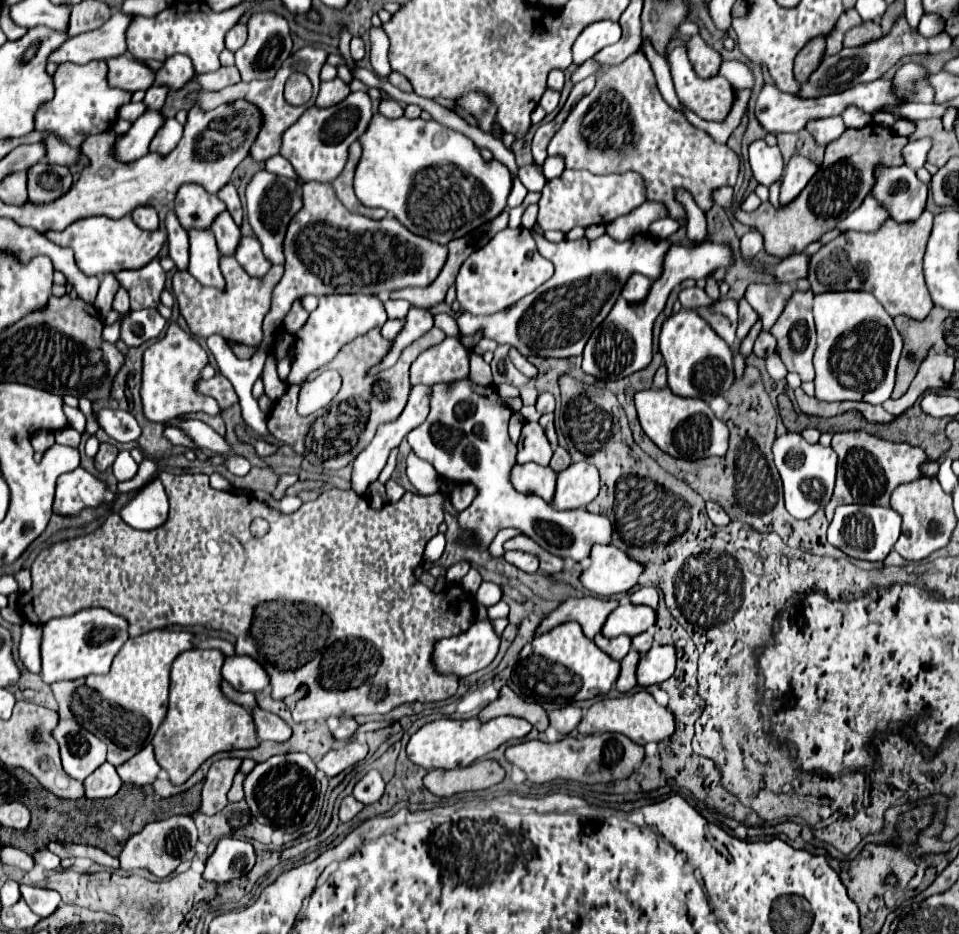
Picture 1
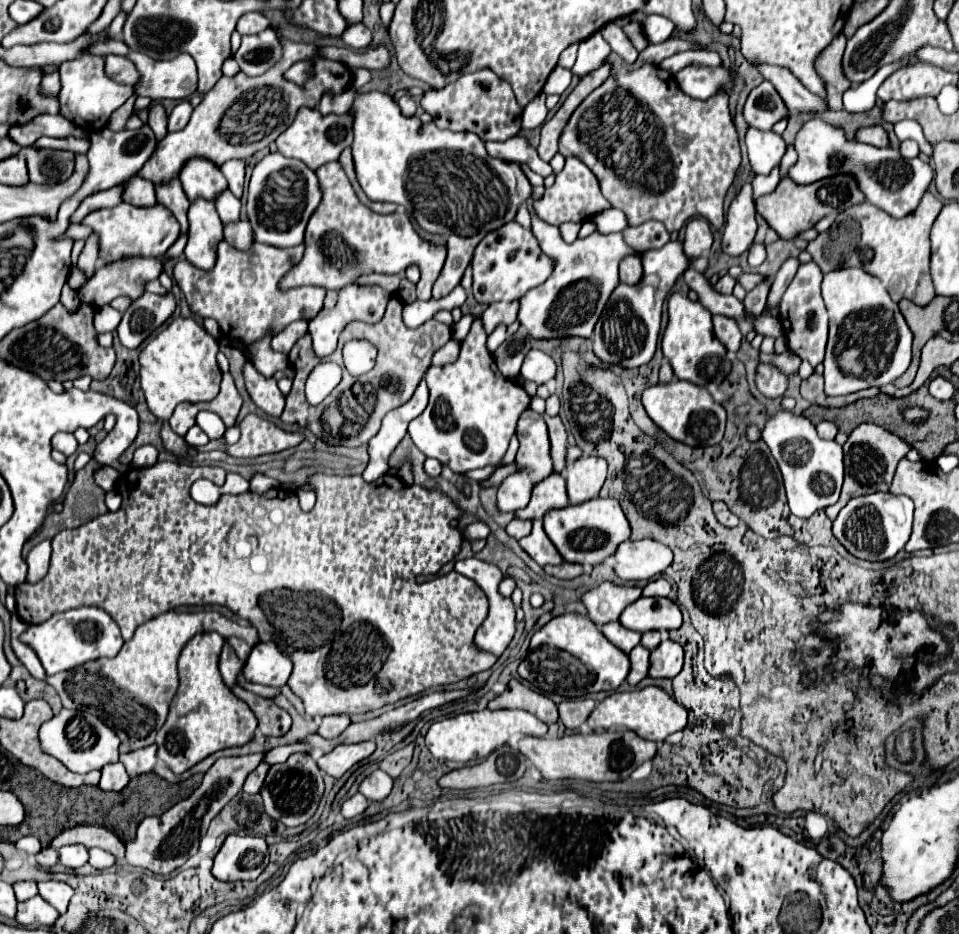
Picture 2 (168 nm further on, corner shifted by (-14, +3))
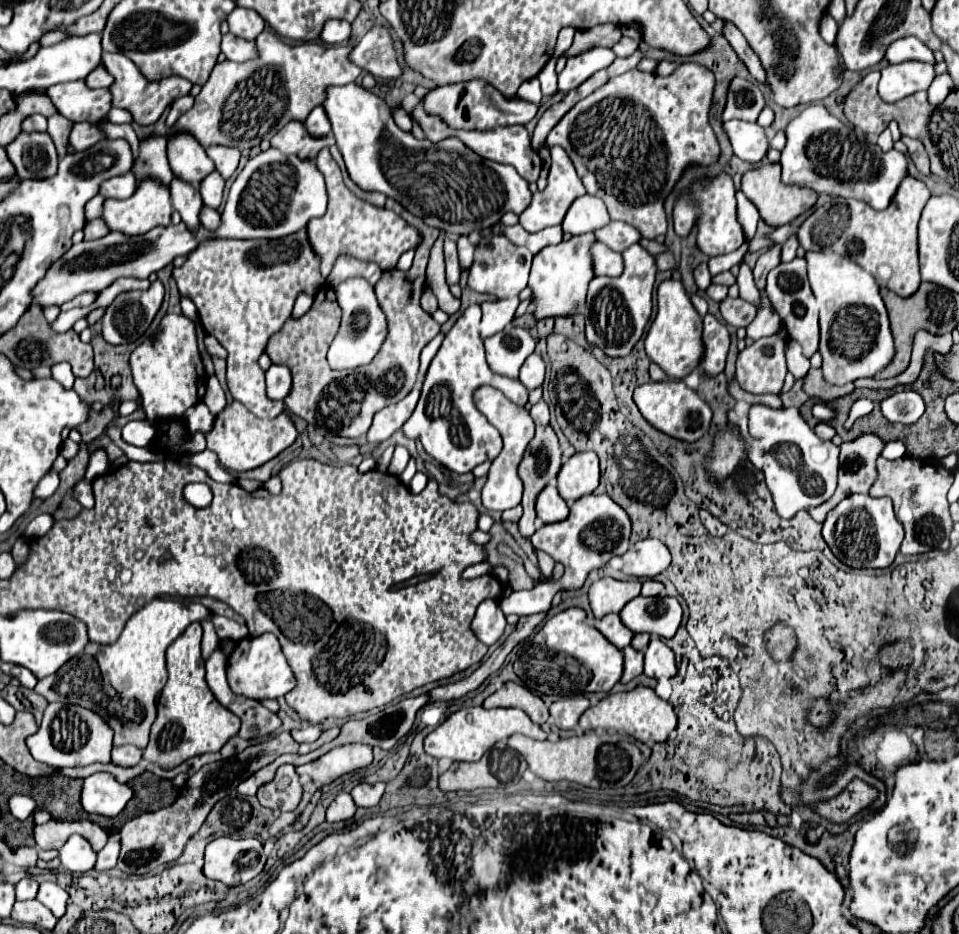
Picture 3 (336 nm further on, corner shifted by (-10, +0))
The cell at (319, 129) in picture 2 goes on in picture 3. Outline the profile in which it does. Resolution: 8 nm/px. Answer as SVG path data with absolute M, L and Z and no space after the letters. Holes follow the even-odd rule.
M290 121L272 137L272 147L280 149L284 155L296 155L298 159L314 159L324 147L330 147L334 139L326 137L312 137L302 121Z

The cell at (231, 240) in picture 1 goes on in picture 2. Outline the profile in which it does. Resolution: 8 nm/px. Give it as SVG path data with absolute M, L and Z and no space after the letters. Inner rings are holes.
M222 192L222 196L218 196L216 202L216 210L218 210L218 216L222 222L232 222L232 220L238 220L240 216L240 200L230 192Z

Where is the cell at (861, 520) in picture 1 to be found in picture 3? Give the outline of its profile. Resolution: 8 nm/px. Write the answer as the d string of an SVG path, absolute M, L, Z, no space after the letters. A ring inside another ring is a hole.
M850 495L840 501L826 517L822 529L824 541L832 553L850 567L880 567L886 569L892 565L900 543L904 539L902 523L894 513L894 505L888 497L870 497L870 495Z

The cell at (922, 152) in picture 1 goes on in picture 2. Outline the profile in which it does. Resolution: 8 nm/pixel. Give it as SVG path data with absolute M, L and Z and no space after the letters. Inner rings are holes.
M904 140L904 142L900 142L898 152L900 152L904 158L916 158L920 150L918 150L918 144L916 144L914 140Z

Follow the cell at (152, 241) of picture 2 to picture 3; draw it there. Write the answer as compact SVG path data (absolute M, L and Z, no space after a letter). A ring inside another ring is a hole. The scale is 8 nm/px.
M144 179L138 183L138 191L132 195L132 199L106 199L102 219L106 221L106 227L110 231L120 231L124 235L144 235L152 231L154 227L168 227L172 215L172 203L170 203L170 191L158 183L156 179Z

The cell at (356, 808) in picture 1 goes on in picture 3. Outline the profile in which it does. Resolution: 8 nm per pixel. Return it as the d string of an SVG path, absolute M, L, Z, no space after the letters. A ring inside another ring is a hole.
M340 793L328 807L326 811L326 821L336 823L336 821L346 821L352 819L356 813L356 803L350 793Z

